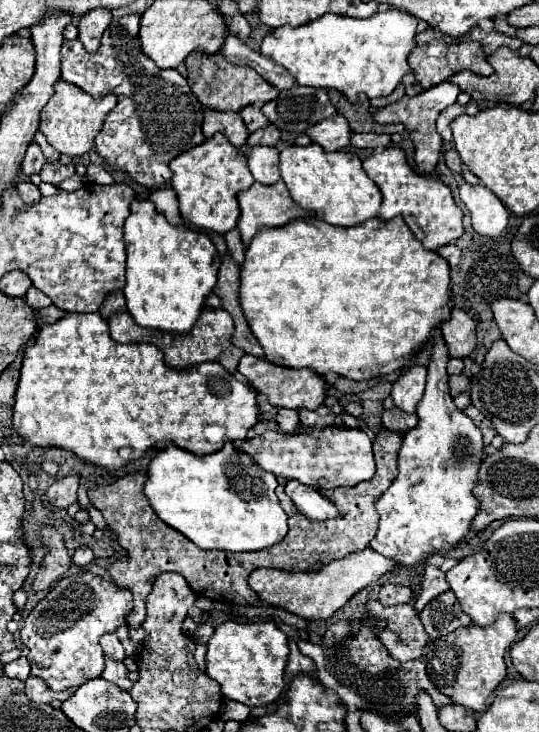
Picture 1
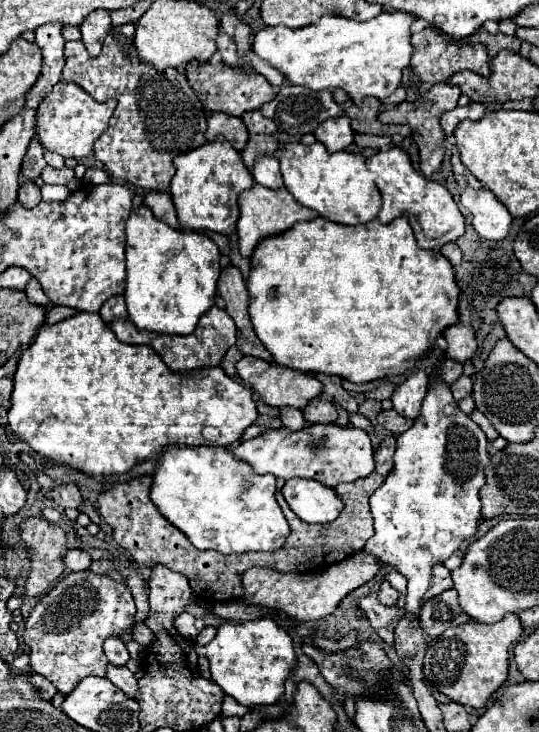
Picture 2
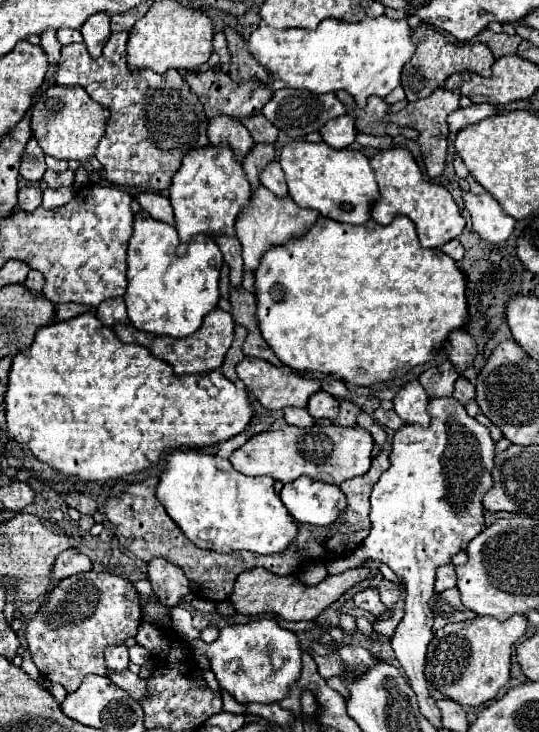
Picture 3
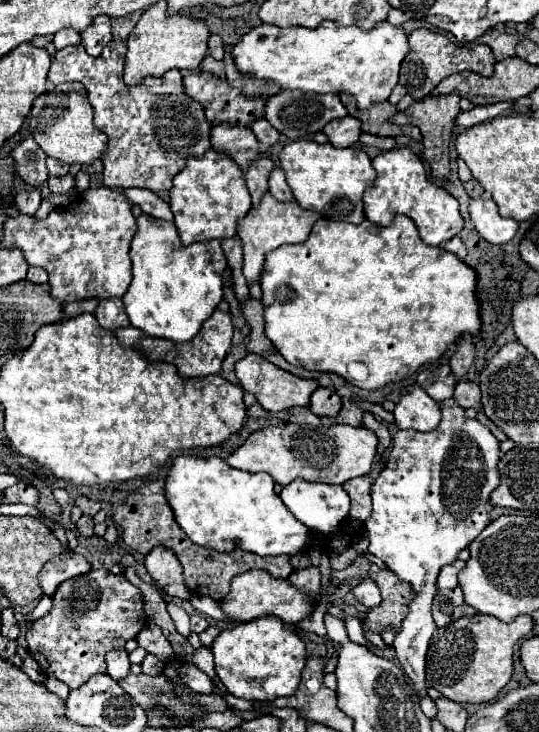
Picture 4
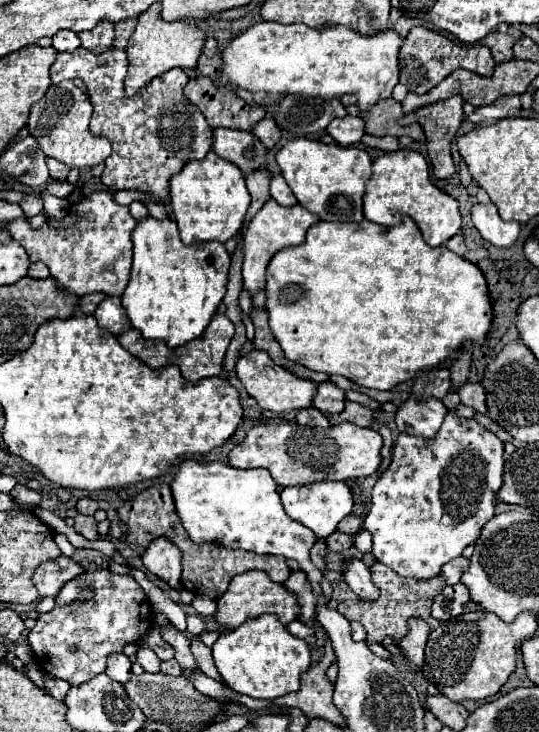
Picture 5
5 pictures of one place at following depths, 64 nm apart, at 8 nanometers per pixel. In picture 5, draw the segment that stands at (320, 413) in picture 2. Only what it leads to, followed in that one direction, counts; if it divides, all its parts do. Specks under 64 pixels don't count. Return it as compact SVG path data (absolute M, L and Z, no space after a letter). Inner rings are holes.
M332 382L318 384L312 406L324 414L338 414L344 410L344 392Z

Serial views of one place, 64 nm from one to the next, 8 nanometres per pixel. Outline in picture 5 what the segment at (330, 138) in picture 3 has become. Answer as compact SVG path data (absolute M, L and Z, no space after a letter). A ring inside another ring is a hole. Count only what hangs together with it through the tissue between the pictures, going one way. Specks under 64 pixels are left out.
M344 116L344 118L336 118L328 124L326 132L334 138L336 144L340 146L352 146L356 142L360 142L360 138L364 136L364 120L356 118L356 116Z

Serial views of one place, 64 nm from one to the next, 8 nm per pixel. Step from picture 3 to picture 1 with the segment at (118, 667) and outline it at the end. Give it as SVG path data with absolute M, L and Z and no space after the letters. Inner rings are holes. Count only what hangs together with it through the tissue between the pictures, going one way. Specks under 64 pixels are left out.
M114 632L104 634L104 636L100 638L100 646L102 646L104 654L108 654L108 656L112 656L112 658L120 660L120 662L126 658L124 648L122 648L122 644L120 644L120 640L118 640L118 636L116 636Z

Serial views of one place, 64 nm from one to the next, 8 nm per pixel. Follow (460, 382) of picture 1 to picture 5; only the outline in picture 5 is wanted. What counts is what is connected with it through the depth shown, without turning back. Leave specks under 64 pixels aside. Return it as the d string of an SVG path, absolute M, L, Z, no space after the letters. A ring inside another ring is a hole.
M466 382L466 384L462 384L456 392L458 392L462 404L472 406L472 408L474 408L476 412L480 412L480 414L486 414L486 394L484 394L482 384Z

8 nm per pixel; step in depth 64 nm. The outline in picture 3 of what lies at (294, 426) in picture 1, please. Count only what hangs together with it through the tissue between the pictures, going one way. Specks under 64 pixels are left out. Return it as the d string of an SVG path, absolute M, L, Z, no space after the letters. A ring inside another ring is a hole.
M284 408L284 420L286 420L286 424L298 426L298 428L308 428L314 424L314 420L306 412L306 408Z

